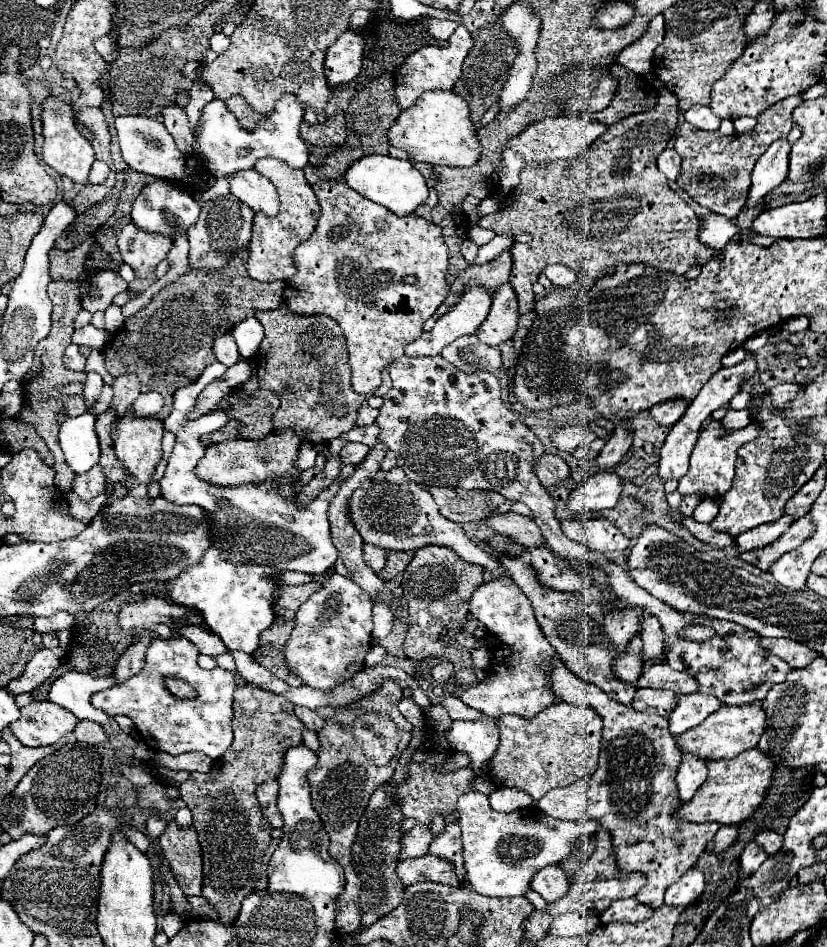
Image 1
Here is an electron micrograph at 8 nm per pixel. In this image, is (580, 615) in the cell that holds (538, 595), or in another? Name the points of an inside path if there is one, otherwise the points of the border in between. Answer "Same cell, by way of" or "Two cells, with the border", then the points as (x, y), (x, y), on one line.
Same cell, by way of (556, 615)

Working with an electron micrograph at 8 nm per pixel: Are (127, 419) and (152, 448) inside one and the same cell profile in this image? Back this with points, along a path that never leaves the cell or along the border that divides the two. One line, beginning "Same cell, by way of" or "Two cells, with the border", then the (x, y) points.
Same cell, by way of (139, 430)

